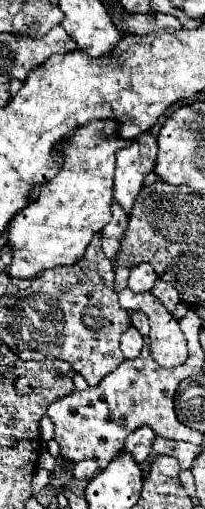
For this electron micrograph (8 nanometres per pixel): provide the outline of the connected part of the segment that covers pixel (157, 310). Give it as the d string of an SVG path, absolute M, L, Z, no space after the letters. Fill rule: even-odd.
M130 288L120 292L120 304L126 310L140 310L150 322L150 352L152 358L164 368L176 368L186 362L188 348L186 338L172 318L172 314L162 306L162 302L152 292L136 294Z

